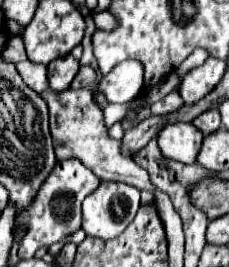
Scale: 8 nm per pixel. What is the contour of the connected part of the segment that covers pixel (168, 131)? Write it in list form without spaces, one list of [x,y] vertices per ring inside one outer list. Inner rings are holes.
[[[185,122],[165,126],[159,132],[159,148],[163,156],[183,164],[195,162],[201,142],[203,142],[203,134],[193,124],[185,124]]]

